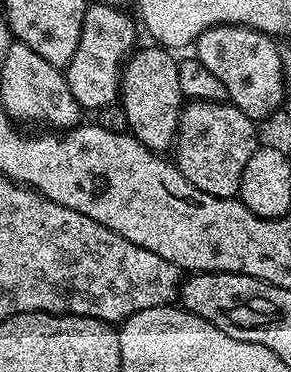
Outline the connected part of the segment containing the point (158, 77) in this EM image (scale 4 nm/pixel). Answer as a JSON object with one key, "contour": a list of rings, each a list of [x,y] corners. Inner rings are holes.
{"contour":[[[157,44],[134,49],[125,60],[121,72],[119,104],[125,109],[128,133],[142,142],[148,150],[165,152],[177,140],[177,125],[183,109],[183,95],[179,88],[179,62],[168,49]]]}

